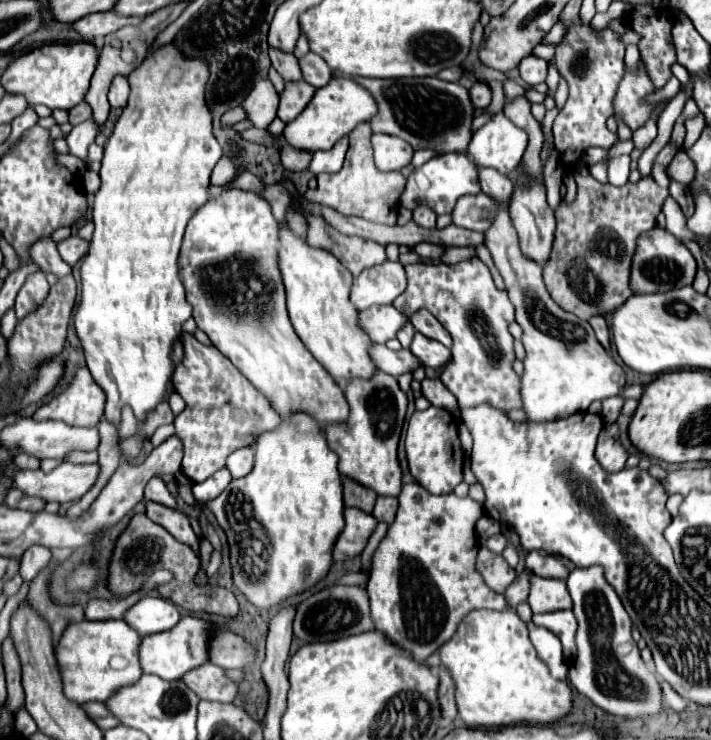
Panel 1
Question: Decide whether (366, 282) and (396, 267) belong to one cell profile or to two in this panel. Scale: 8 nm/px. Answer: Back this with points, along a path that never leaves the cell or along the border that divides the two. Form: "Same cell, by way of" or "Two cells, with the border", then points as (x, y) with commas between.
Same cell, by way of (373, 289)

